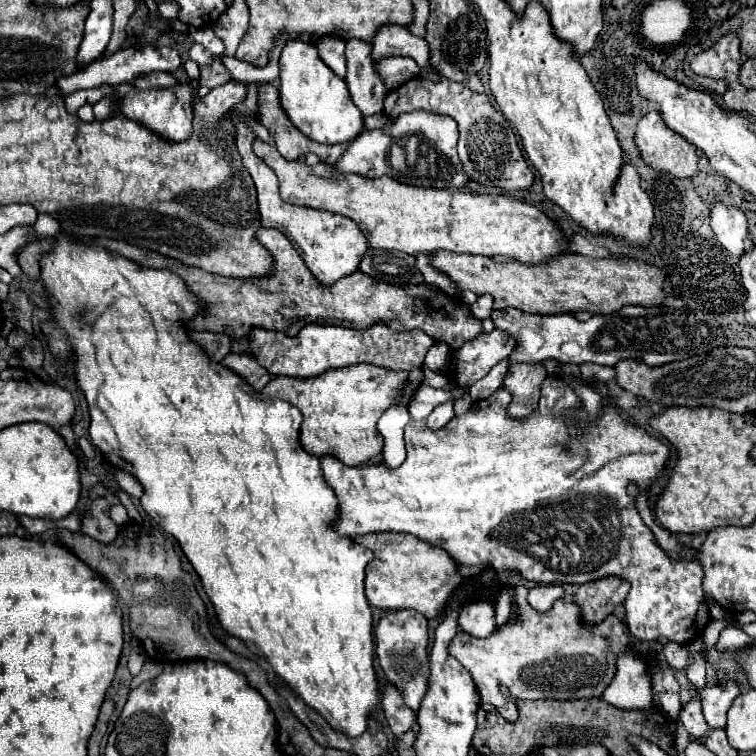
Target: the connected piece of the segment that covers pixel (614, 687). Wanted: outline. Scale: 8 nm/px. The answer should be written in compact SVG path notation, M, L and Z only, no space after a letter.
M633 653L617 655L617 671L609 687L603 691L603 699L619 709L647 709L653 711L653 683L645 663Z

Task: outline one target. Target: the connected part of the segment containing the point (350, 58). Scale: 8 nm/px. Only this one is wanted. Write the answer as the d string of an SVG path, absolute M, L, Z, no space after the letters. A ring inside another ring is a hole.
M351 39L347 41L345 55L347 55L347 87L353 103L363 115L381 113L387 89L375 75L371 45L359 39Z

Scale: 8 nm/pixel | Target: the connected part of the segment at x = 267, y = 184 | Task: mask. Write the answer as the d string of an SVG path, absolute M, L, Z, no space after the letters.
M233 121L233 125L237 127L239 155L243 159L245 169L251 173L255 187L257 187L261 225L263 227L275 225L279 231L283 231L299 247L301 259L305 261L309 271L315 275L315 279L325 287L331 287L333 283L337 283L337 279L343 279L345 275L359 271L359 263L363 261L363 257L369 249L369 243L367 243L365 235L361 235L361 229L349 217L325 213L325 211L315 211L315 209L305 209L305 207L295 207L295 205L281 201L277 175L251 151L251 143L253 143L255 135L243 123Z

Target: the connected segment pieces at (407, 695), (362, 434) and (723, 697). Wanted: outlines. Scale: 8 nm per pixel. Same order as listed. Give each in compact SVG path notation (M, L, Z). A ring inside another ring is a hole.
M401 609L401 611L387 613L375 629L379 663L381 663L387 679L401 691L405 703L409 707L413 707L415 711L419 709L419 703L427 691L427 675L429 675L427 631L429 631L429 621L413 609Z
M359 363L353 367L325 371L323 375L309 379L293 379L283 375L271 377L271 381L265 385L261 393L275 399L285 399L303 413L299 443L301 447L305 447L305 451L309 451L315 457L331 453L343 463L357 467L369 461L371 457L379 455L383 449L383 437L377 431L377 421L383 415L383 411L395 403L397 405L409 403L411 391L415 393L421 381L423 381L421 369L389 371L385 367ZM389 377L391 377L391 387L389 387Z
M723 677L713 685L705 685L697 689L695 685L689 687L691 697L701 701L703 717L711 727L725 727L727 711L737 695L741 695L741 687L735 677Z

